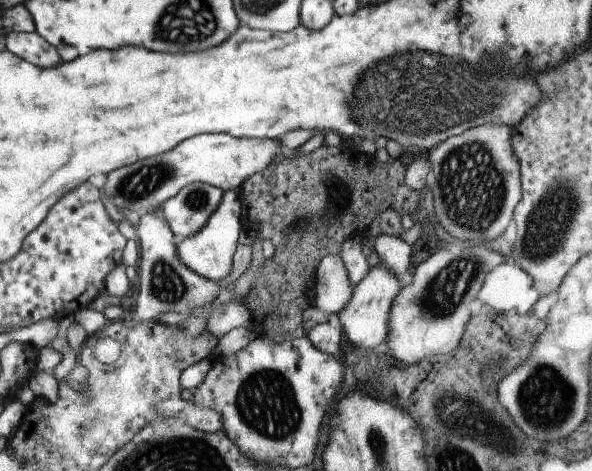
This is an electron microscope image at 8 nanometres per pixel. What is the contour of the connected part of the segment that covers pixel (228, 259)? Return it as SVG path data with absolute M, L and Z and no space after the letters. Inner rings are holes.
M237 189L225 192L218 211L210 217L206 227L194 236L185 238L178 245L181 261L207 279L222 283L232 274L234 268L234 255L237 253L239 245L237 241L239 241L239 233L243 229L241 215L243 215L241 191Z

